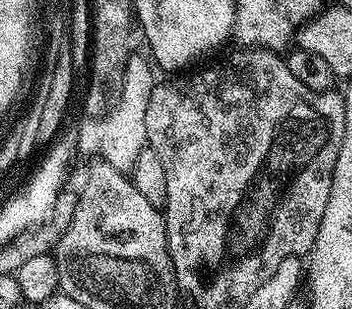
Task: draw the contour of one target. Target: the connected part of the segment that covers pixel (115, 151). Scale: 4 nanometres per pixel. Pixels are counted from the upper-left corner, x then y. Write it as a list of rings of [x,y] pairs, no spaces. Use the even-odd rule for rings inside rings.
[[[136,51],[132,55],[130,68],[127,70],[123,92],[119,100],[103,116],[88,116],[80,123],[79,129],[77,128],[77,149],[80,154],[88,153],[88,158],[103,160],[112,165],[114,169],[122,169],[124,171],[130,171],[137,159],[137,155],[143,149],[148,148],[147,132],[145,131],[145,107],[149,107],[149,95],[153,95],[153,87],[157,83],[157,76],[155,77],[157,69],[146,56],[143,58],[141,54],[142,52]]]

